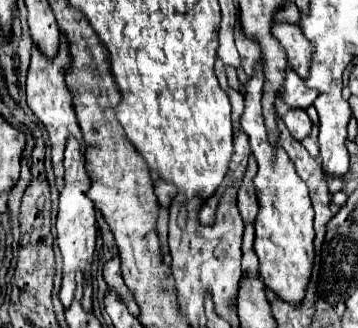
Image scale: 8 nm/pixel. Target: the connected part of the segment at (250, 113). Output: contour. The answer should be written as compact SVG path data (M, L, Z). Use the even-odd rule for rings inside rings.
M261 62L255 66L253 78L247 82L245 112L241 116L241 128L249 136L251 150L257 158L259 172L255 176L255 194L259 202L259 214L255 218L255 254L259 258L259 272L265 286L291 306L299 306L305 298L305 290L313 270L313 208L305 182L297 176L289 156L281 148L273 148L267 140L267 130L261 114L261 92L263 92L263 70Z

